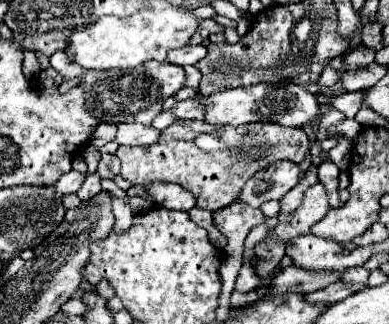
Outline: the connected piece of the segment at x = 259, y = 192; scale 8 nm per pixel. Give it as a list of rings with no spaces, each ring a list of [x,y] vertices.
[[[274,162],[272,166],[256,172],[240,190],[238,202],[244,202],[252,208],[260,208],[262,202],[280,200],[288,190],[298,184],[302,170],[294,162]]]

